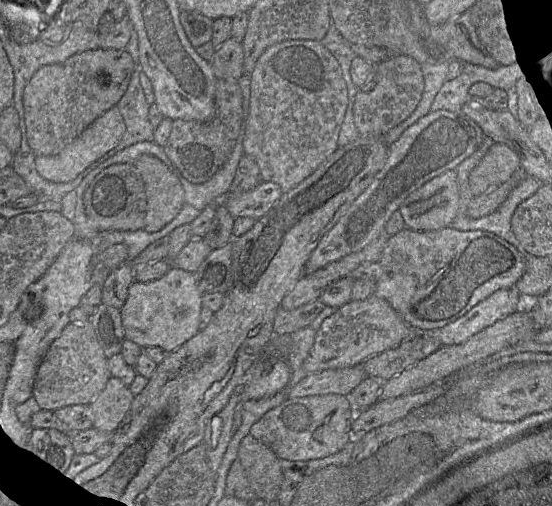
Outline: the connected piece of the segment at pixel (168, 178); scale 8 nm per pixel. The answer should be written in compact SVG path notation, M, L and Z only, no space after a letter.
M142 154L134 162L145 186L147 206L143 230L154 233L171 222L185 204L182 184L157 157Z

